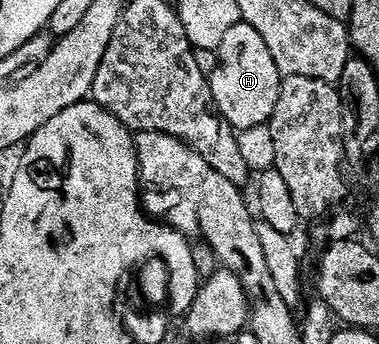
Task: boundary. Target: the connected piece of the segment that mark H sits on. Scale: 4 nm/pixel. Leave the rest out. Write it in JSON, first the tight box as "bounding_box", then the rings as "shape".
{"bounding_box":[209,22,282,130],"shape":[[[244,22],[231,26],[217,48],[215,74],[209,77],[215,106],[225,121],[235,130],[268,124],[275,102],[279,102],[282,79],[279,66],[275,66],[275,58],[271,58],[271,50],[267,50],[263,37]]]}

